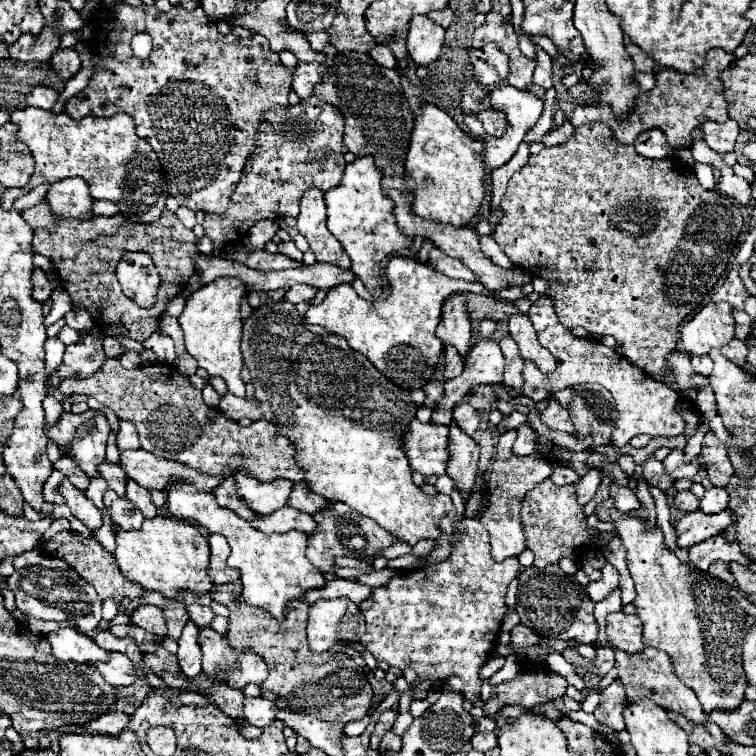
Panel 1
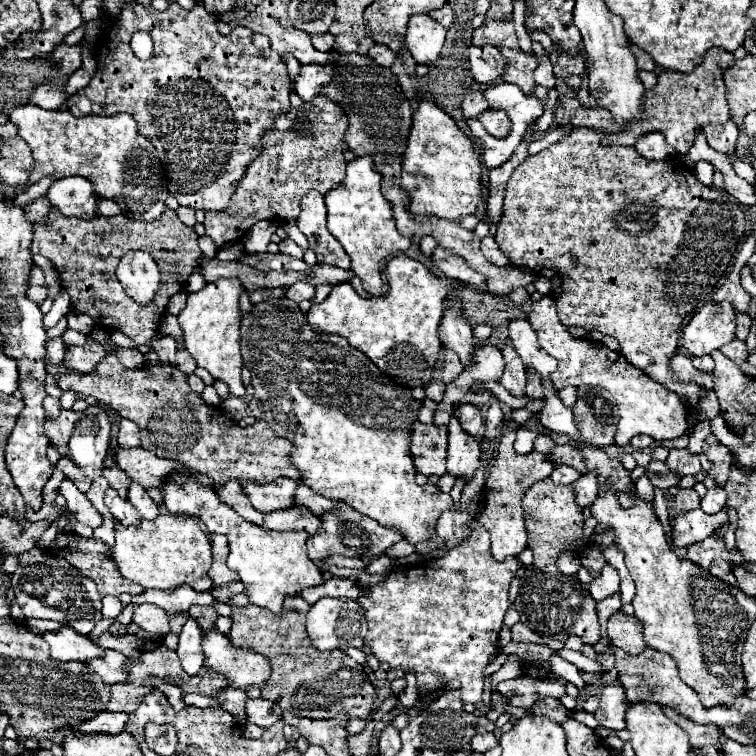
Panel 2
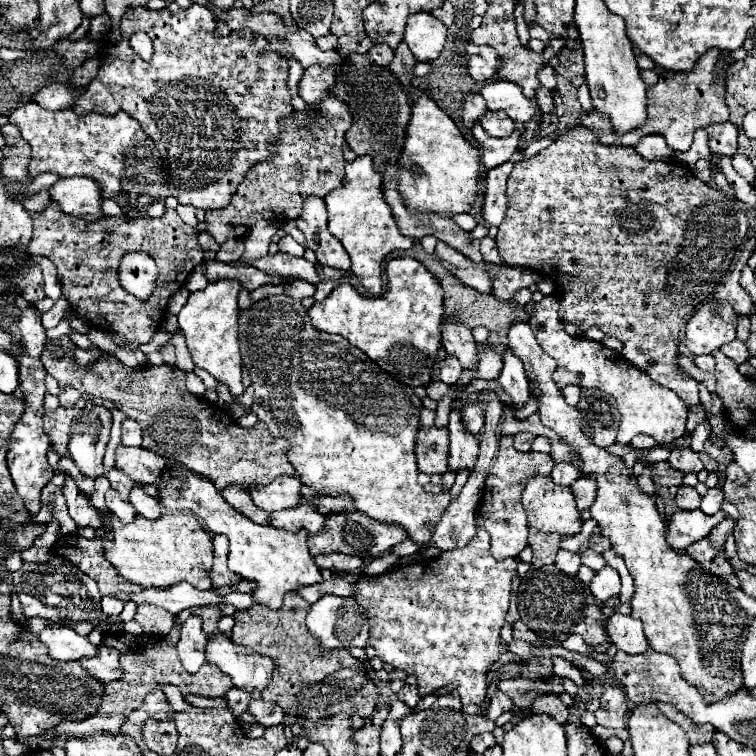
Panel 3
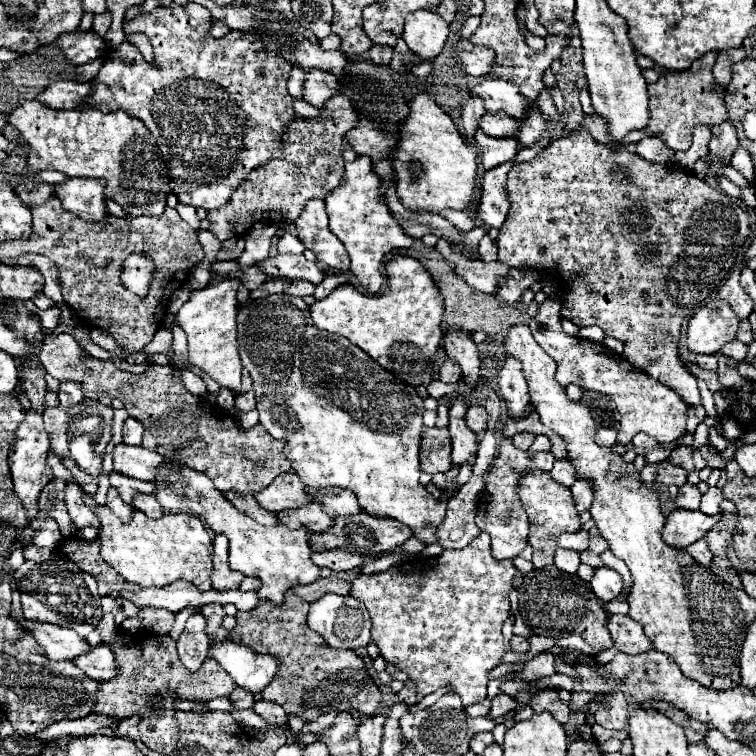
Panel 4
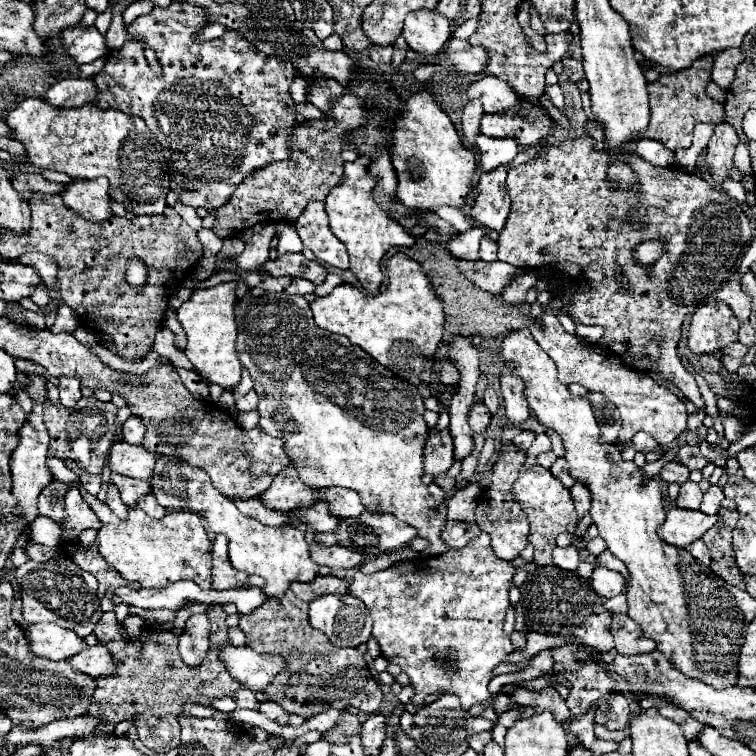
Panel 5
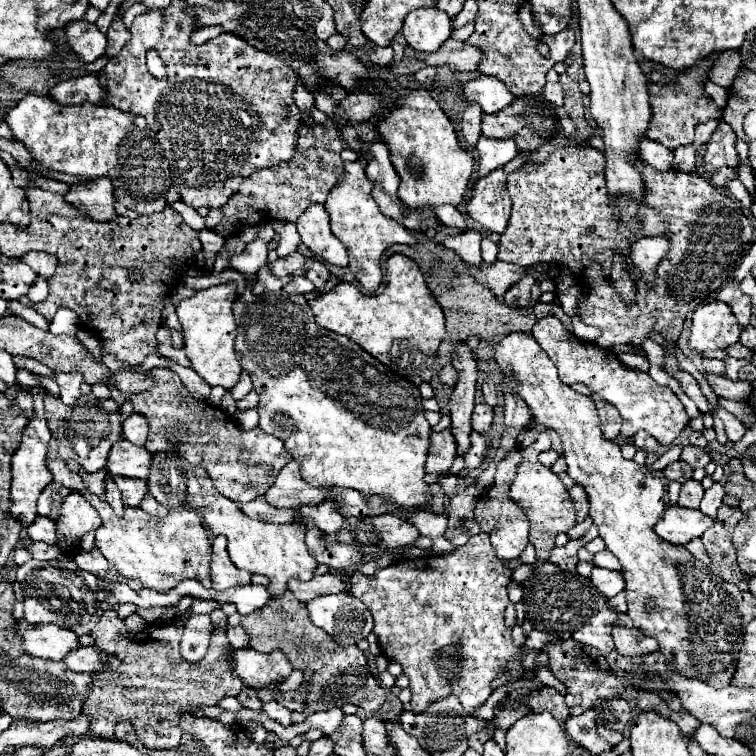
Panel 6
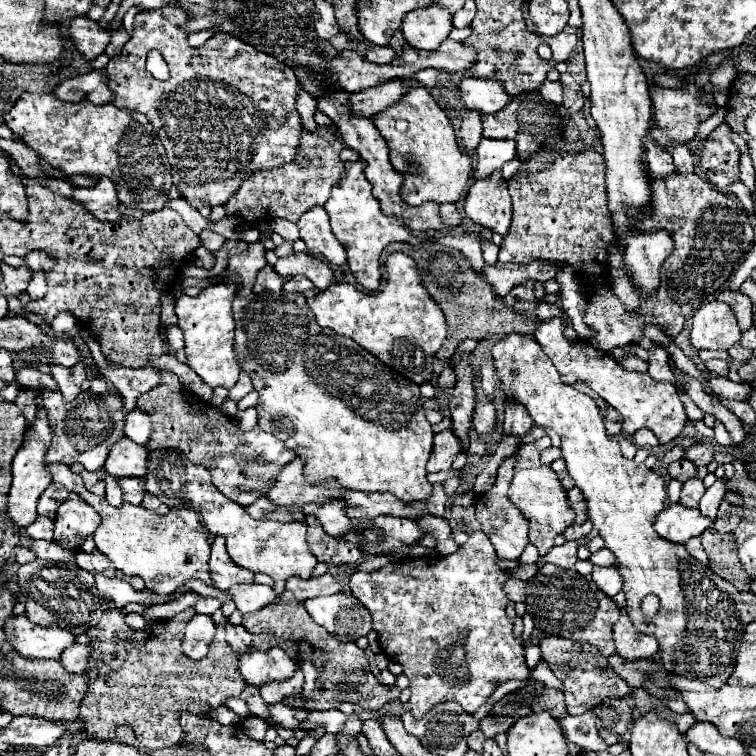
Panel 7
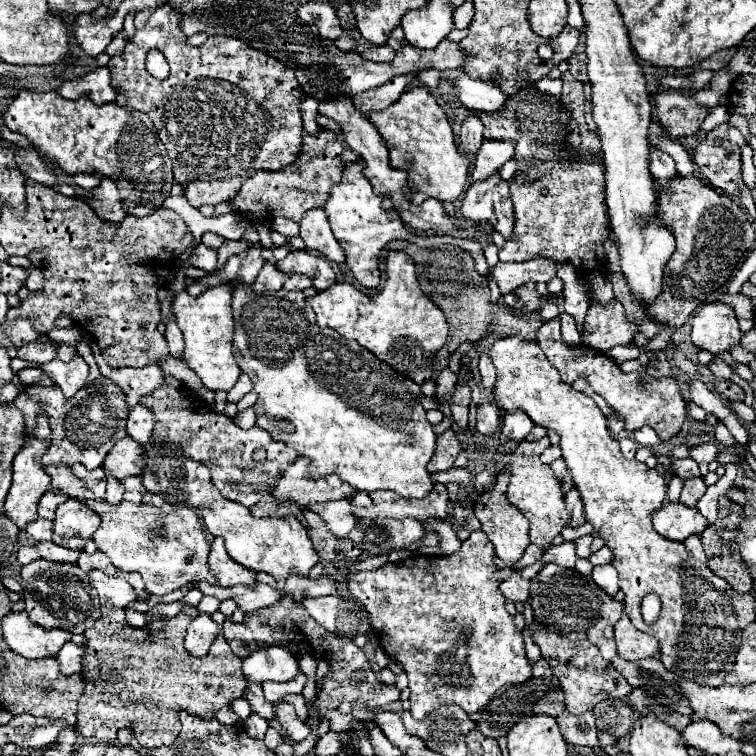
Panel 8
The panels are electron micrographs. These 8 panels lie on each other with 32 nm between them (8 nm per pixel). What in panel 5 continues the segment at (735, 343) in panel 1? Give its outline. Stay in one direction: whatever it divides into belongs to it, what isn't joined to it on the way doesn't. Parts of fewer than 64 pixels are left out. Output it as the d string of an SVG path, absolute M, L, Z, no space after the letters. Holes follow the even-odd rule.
M732 342L732 344L724 346L724 348L722 348L722 352L724 352L724 354L728 354L728 356L732 356L732 358L738 358L738 360L742 360L742 358L746 356L748 348L746 348L744 344L740 344L740 342Z

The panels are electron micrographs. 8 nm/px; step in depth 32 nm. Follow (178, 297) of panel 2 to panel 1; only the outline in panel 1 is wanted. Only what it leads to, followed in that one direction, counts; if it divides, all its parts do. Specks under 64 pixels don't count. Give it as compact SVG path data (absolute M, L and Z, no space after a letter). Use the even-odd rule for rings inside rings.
M178 294L178 296L174 296L174 298L167 303L164 314L166 314L166 316L178 316L178 314L182 312L182 308L184 308L184 296Z

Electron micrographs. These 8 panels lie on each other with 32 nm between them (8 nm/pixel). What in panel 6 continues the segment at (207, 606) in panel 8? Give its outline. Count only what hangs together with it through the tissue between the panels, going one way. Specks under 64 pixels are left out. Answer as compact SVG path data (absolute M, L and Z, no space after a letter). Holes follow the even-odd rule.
M196 599L190 607L190 614L210 614L214 609L219 608L220 603L214 600L198 600Z

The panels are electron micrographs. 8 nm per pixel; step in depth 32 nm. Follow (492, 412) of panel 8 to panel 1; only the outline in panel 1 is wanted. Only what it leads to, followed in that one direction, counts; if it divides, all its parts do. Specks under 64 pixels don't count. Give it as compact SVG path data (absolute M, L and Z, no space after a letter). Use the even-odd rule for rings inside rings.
M460 402L456 408L454 408L454 422L462 428L462 432L466 432L468 436L472 436L478 426L480 426L480 416L478 412L468 404L468 402Z

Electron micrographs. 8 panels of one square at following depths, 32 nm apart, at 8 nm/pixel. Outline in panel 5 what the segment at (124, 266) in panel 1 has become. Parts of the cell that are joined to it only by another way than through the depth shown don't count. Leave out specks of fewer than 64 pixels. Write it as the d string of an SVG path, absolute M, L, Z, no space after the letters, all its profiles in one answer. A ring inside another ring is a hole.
M130 258L124 280L130 288L134 288L136 292L142 292L144 284L148 282L148 264L140 258Z

